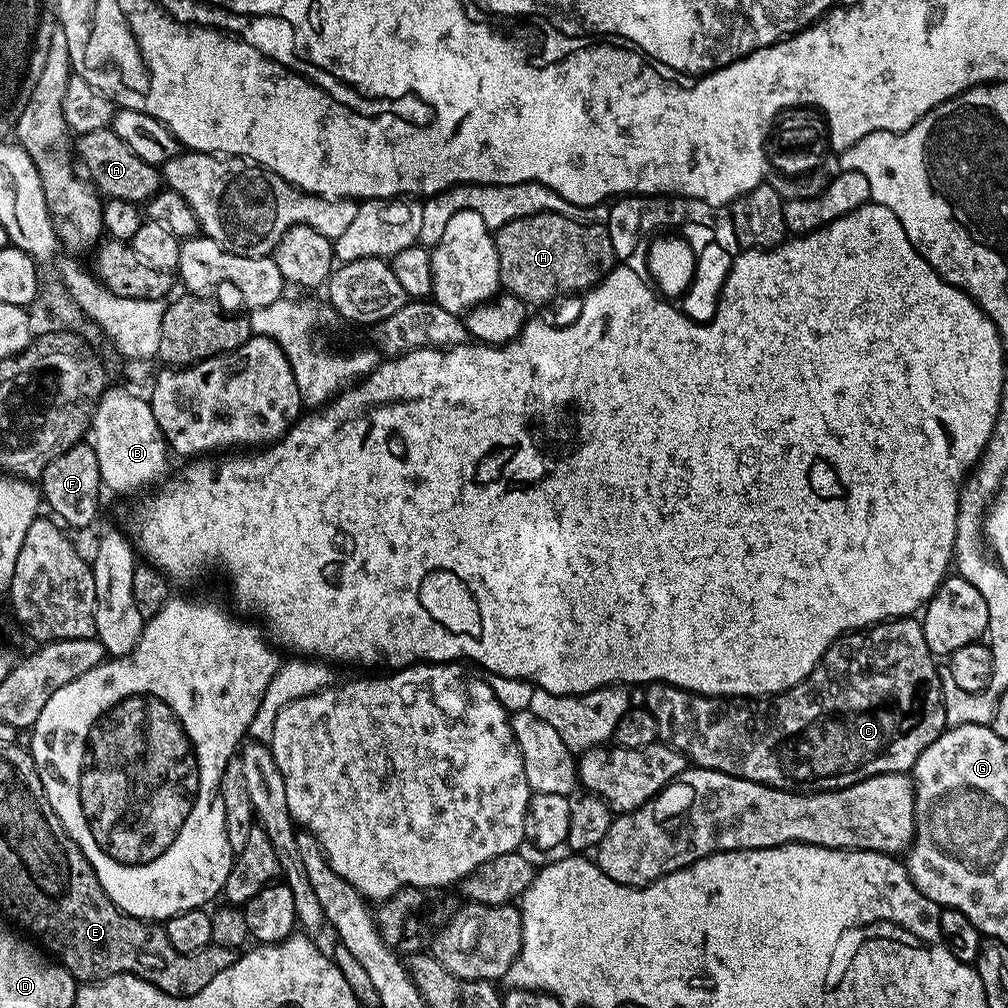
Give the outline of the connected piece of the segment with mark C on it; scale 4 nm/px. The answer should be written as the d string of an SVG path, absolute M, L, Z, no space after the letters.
M901 618L899 620L885 620L883 624L874 624L870 628L862 628L859 632L849 632L833 642L826 654L814 666L814 670L805 680L798 682L785 692L778 692L774 696L749 698L747 696L734 696L721 698L718 696L701 696L699 692L688 692L684 688L675 688L673 684L647 685L648 692L642 700L643 707L654 714L654 722L658 722L660 740L668 747L676 749L683 754L685 761L691 762L697 768L709 768L715 772L725 772L743 780L753 780L771 788L781 788L787 792L829 792L835 788L845 788L854 782L862 782L878 774L891 772L911 773L912 767L918 758L932 742L938 739L948 724L948 710L944 702L946 688L940 685L942 672L936 669L937 657L932 655L930 646L926 646L926 634L923 623L916 618Z

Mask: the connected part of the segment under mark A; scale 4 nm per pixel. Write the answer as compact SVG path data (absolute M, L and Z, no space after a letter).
M111 127L94 130L90 134L79 137L75 141L74 152L78 157L79 167L81 164L85 168L83 171L86 173L87 179L101 197L143 205L153 194L161 191L161 169L157 165L138 158L138 155L134 154L134 151L118 138Z

